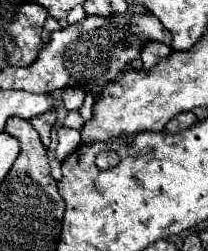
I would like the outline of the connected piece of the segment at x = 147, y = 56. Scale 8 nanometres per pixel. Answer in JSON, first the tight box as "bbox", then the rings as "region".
{"bbox":[141,43,171,69],"region":[[[147,43],[143,47],[143,53],[141,53],[141,61],[143,61],[143,67],[145,69],[151,69],[155,67],[159,61],[167,59],[171,55],[171,47],[169,45],[163,45],[163,43]]]}

